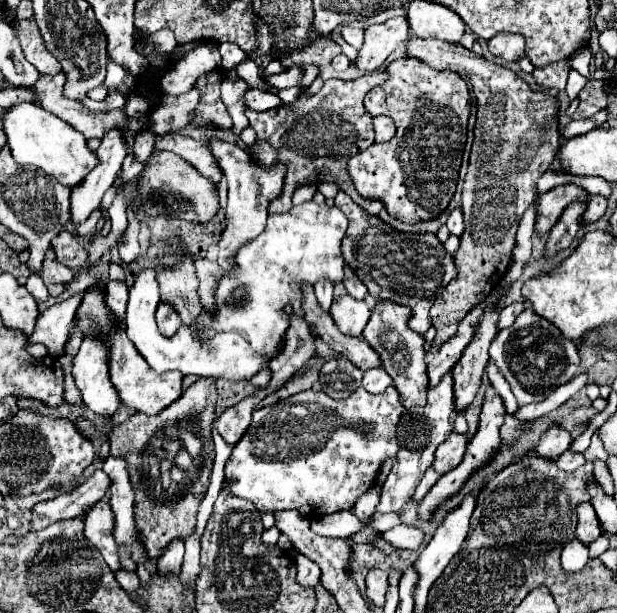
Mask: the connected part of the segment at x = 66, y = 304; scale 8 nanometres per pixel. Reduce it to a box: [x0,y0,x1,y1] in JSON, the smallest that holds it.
[28,290,84,356]

